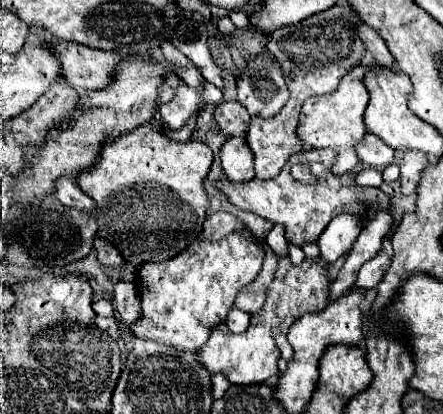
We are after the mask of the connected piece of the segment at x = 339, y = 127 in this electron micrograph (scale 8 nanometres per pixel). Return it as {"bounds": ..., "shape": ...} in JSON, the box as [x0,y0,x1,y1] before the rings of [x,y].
{"bounds":[297,65,379,175],"shape":[[[357,65],[349,75],[345,75],[339,83],[339,87],[333,93],[321,95],[321,97],[309,97],[303,103],[301,117],[299,117],[299,127],[297,133],[299,137],[309,145],[309,147],[335,147],[339,151],[339,159],[333,165],[335,175],[343,175],[345,171],[351,171],[359,167],[359,157],[357,157],[357,143],[365,137],[367,127],[363,123],[363,113],[369,101],[369,93],[365,89],[365,75],[371,71],[377,71],[379,65]]]}

